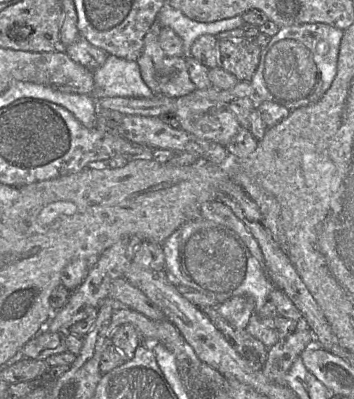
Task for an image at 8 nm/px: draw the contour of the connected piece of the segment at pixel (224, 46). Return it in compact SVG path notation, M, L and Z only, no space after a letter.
M252 39L218 40L219 67L234 75L238 81L250 82L259 64L261 49Z

